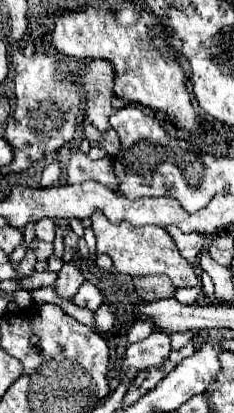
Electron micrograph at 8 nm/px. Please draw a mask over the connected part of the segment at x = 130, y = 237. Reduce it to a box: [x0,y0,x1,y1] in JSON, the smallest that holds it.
[91,211,199,287]

